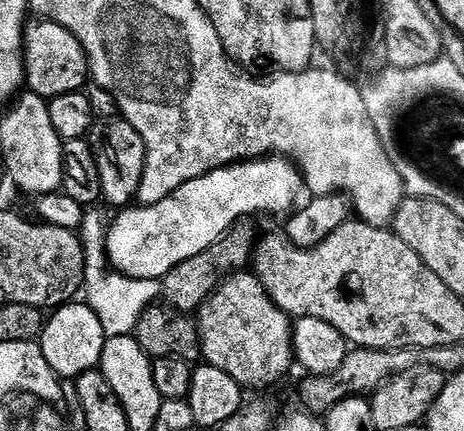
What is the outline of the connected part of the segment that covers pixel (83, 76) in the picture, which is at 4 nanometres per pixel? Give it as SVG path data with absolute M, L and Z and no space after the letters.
M42 19L28 20L23 31L23 80L30 92L44 99L77 93L84 88L83 84L88 84L90 75L91 65L87 61L87 53L73 35L73 31L61 27L61 23Z

